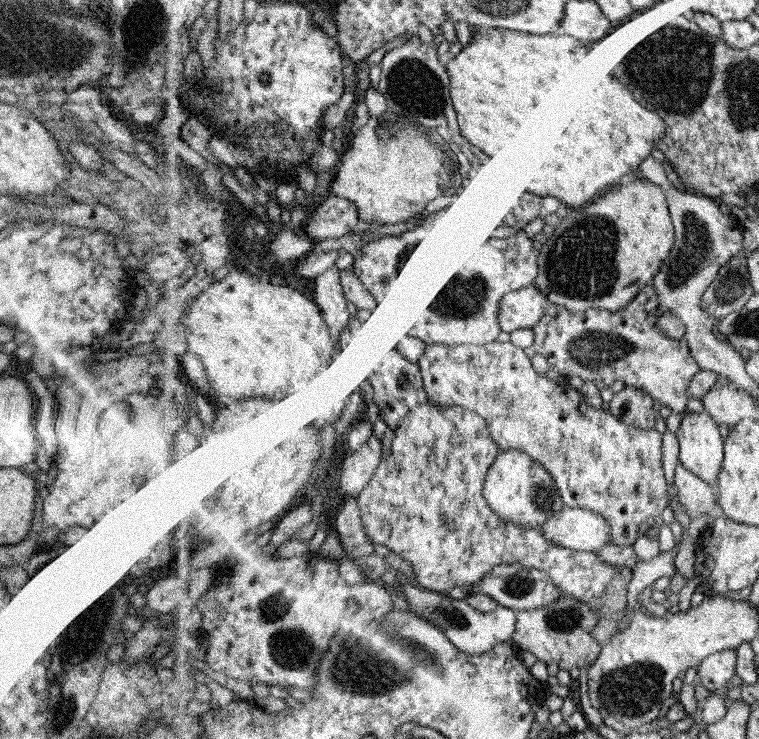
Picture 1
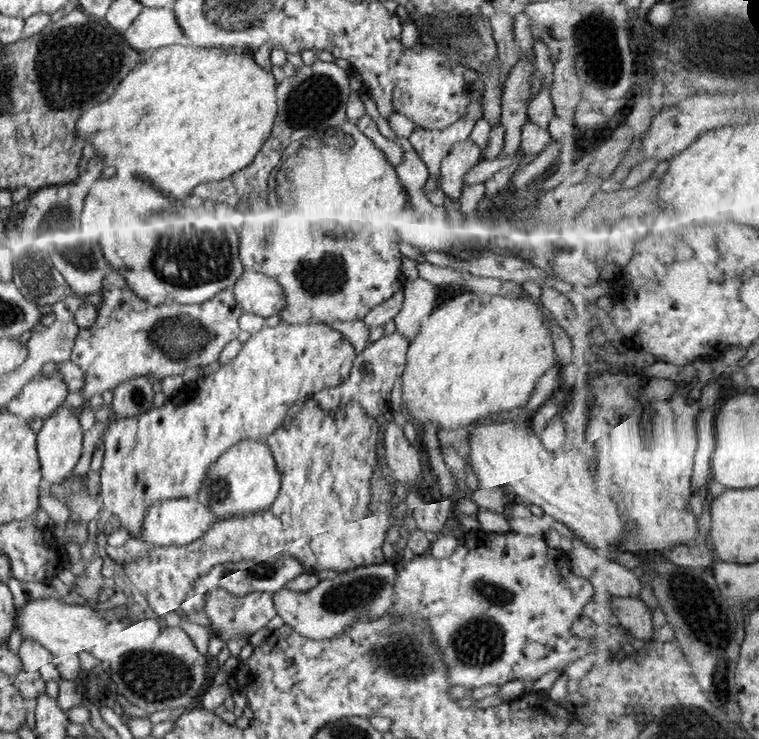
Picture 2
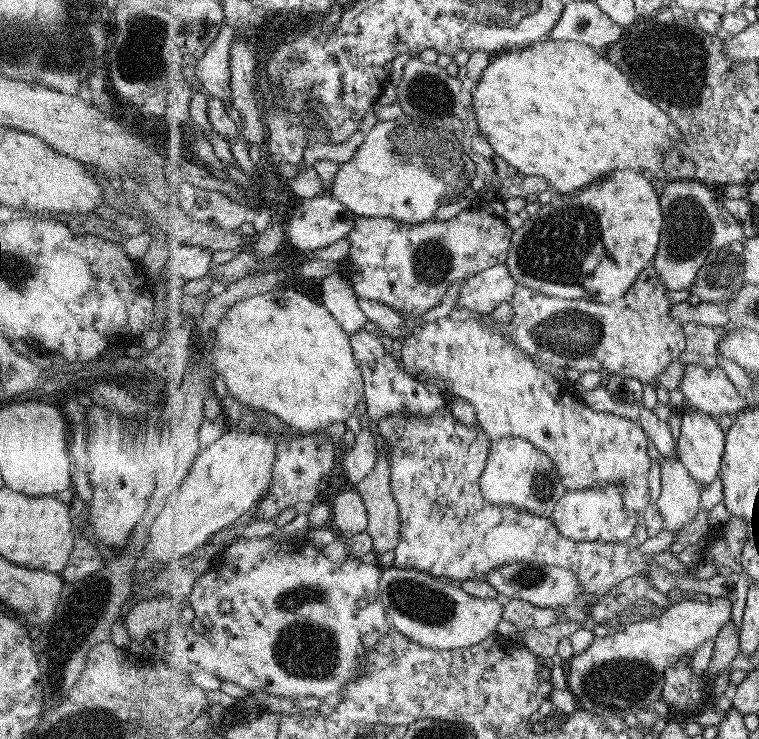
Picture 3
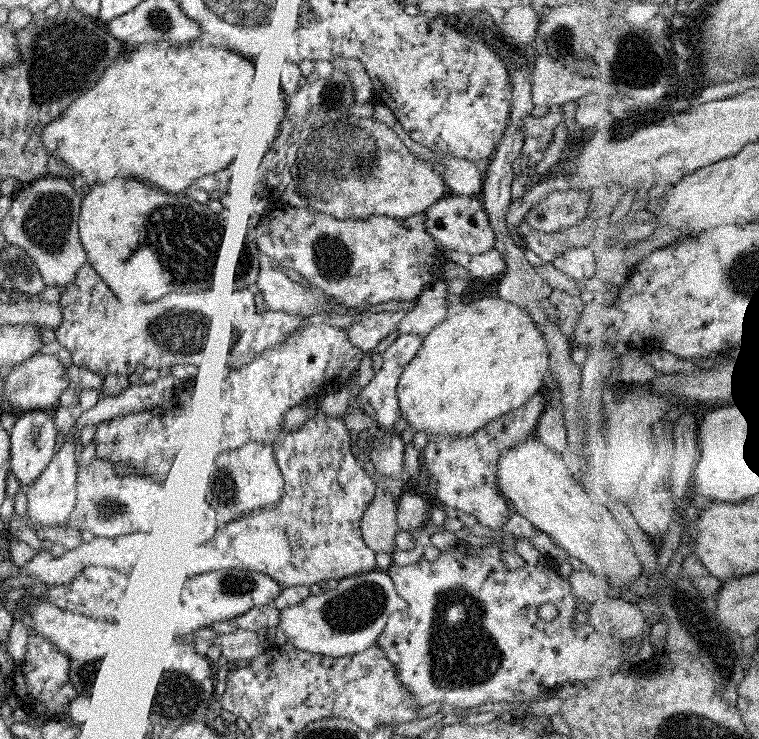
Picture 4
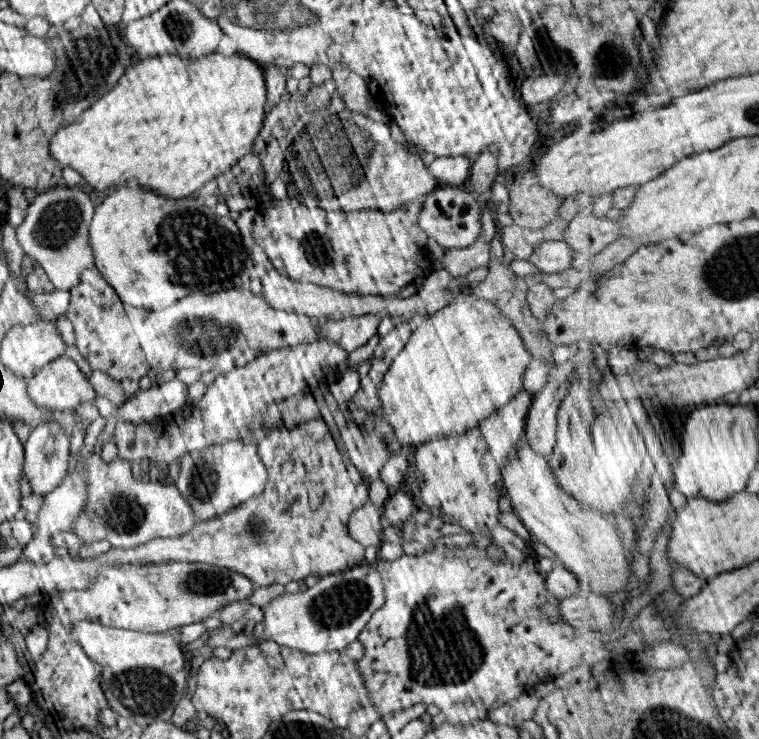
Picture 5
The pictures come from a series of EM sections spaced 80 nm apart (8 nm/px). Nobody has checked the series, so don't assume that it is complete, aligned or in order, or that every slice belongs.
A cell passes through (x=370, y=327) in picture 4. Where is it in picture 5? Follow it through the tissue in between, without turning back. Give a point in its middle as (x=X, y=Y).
(x=224, y=331)

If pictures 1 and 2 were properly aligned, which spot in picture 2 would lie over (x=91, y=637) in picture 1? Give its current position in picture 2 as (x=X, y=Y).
(x=696, y=618)

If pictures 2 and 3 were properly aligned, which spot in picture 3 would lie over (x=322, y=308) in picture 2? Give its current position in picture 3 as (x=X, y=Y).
(x=432, y=303)

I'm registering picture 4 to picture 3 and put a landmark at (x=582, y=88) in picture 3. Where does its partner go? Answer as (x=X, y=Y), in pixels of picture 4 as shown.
(x=158, y=83)

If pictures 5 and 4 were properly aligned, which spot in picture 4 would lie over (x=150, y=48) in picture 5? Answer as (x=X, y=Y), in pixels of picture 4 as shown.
(x=129, y=42)

